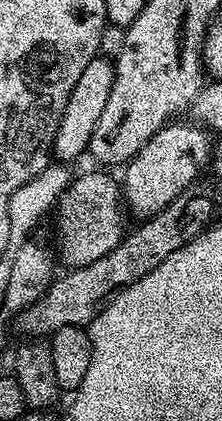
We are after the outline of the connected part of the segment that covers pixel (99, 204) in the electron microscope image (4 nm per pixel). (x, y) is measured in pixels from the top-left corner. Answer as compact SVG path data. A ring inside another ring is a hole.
M92 170L81 178L80 175L73 177L55 207L56 234L60 237L59 261L64 261L65 267L94 264L94 260L102 260L106 252L118 248L118 244L124 239L126 210L122 205L121 183L117 179L115 182L110 175L103 174L108 172L100 170Z

